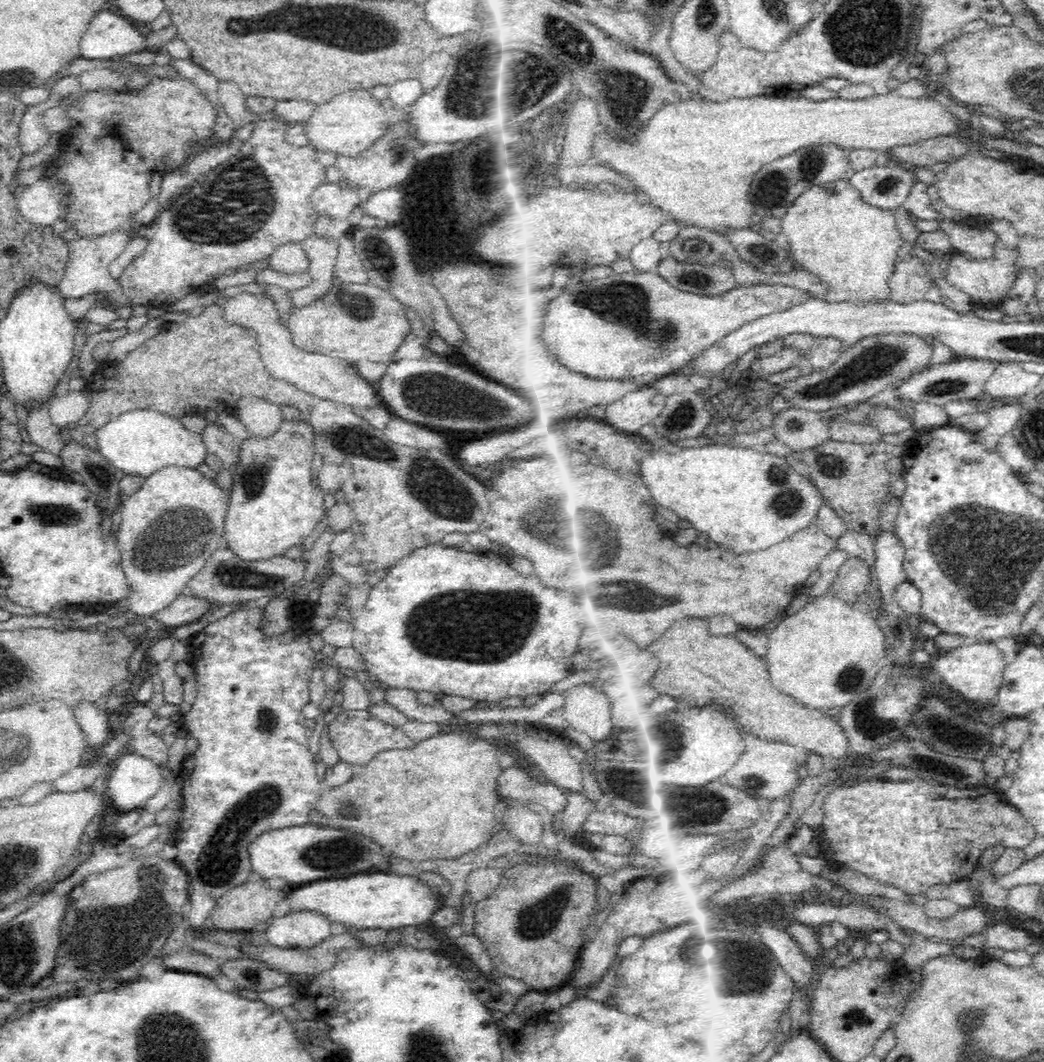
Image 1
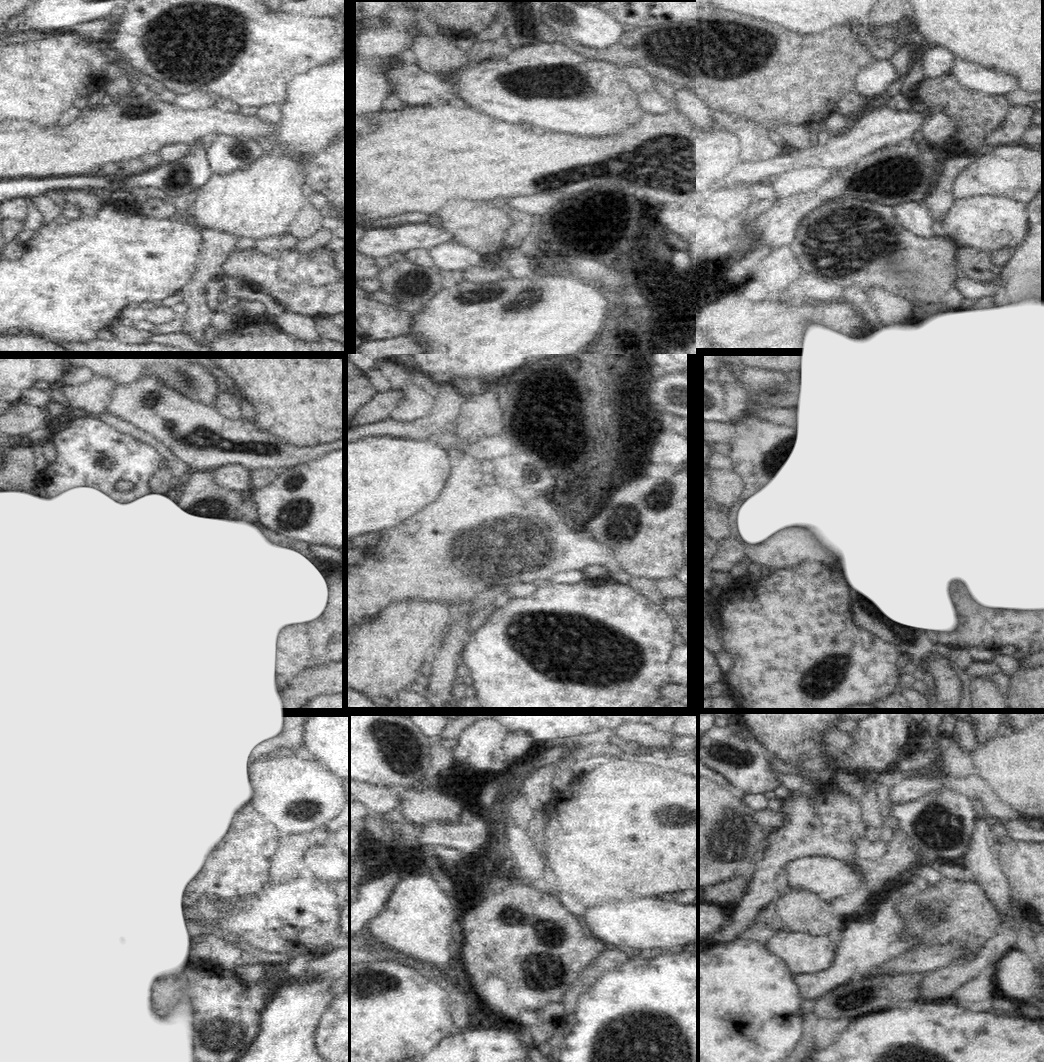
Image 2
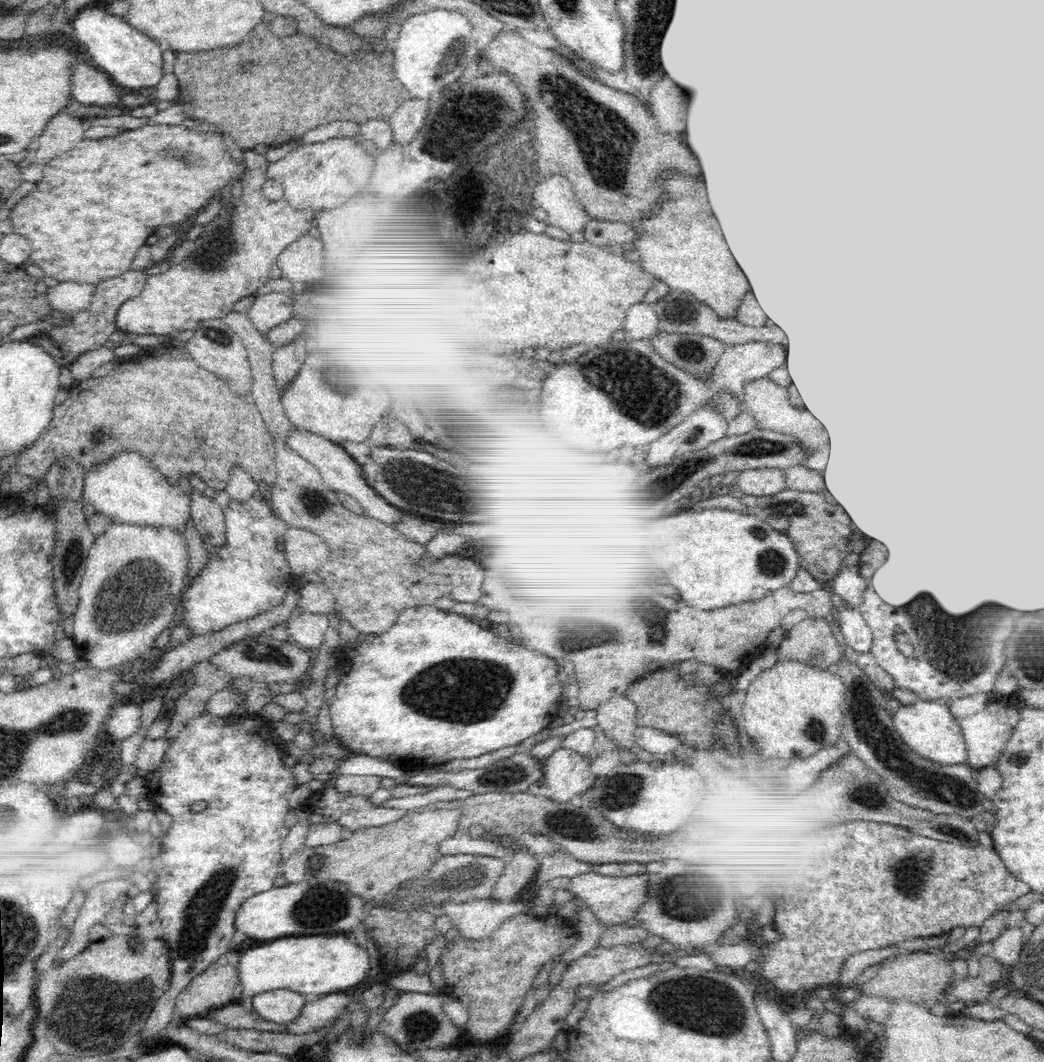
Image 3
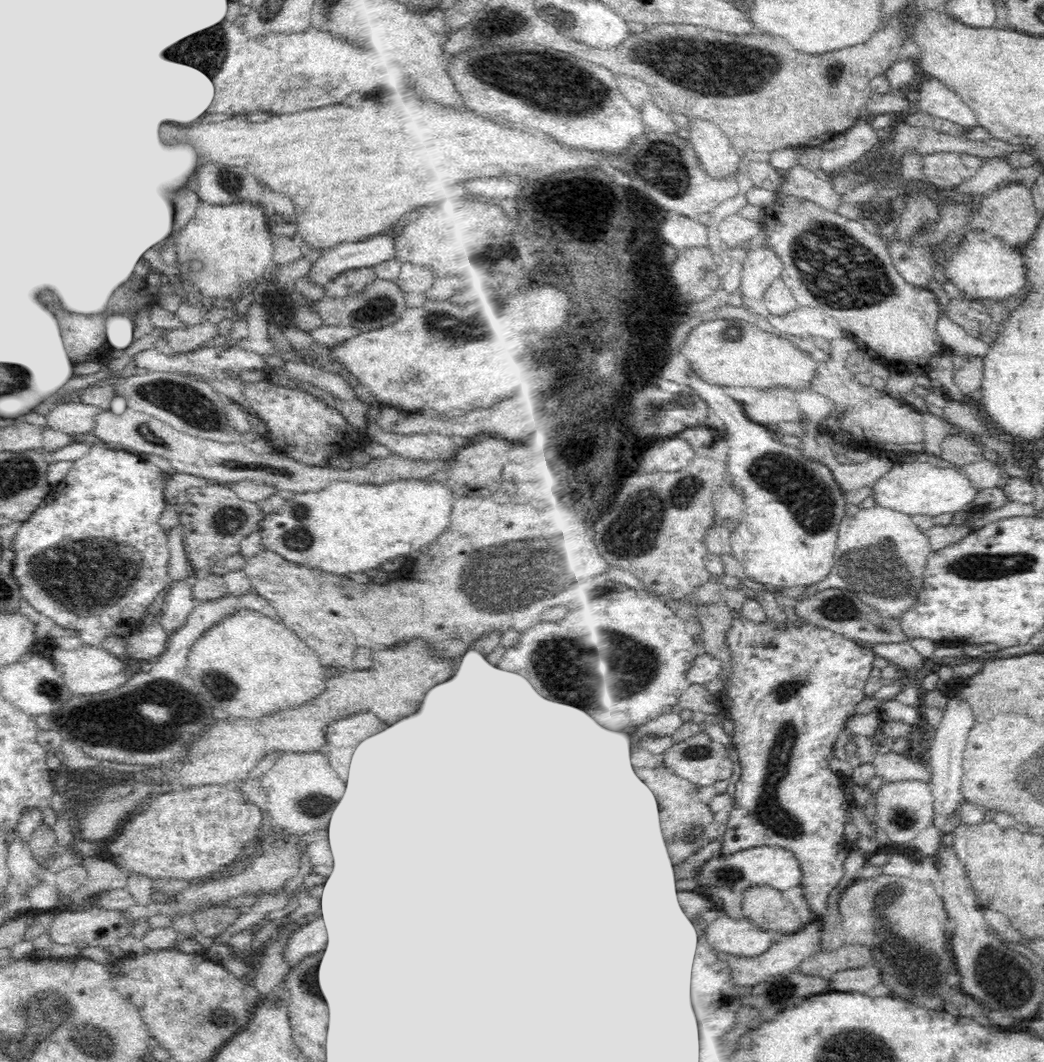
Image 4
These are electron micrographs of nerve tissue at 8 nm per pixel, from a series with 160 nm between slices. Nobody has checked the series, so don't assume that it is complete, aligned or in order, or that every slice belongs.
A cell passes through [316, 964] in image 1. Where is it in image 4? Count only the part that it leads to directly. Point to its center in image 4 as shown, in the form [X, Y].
[785, 956]

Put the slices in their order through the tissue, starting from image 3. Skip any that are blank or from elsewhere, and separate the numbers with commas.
3, 1, 4, 2

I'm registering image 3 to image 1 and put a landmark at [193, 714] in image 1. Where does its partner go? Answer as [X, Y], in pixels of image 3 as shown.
[160, 776]

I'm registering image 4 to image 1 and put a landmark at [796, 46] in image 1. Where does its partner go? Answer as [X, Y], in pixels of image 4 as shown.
[244, 75]

